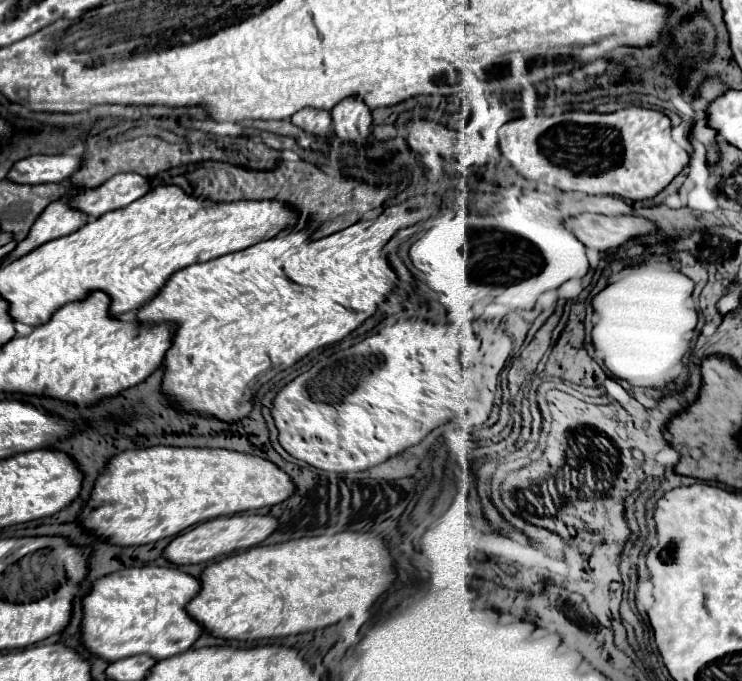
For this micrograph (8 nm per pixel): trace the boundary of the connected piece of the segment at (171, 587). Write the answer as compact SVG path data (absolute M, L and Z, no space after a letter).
M141 566L103 576L83 598L81 642L91 654L97 654L107 662L133 654L149 654L155 660L181 654L203 634L201 626L185 612L185 604L197 592L199 580L177 568Z

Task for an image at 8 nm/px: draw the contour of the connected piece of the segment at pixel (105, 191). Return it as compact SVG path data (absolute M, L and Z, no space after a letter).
M115 174L115 178L103 182L97 188L71 196L69 206L85 212L89 218L99 218L105 212L125 208L133 200L145 196L149 184L139 174Z

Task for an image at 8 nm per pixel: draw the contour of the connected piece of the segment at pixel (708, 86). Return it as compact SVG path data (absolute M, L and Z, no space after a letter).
M709 80L705 82L705 86L701 88L701 100L703 102L711 102L715 100L717 96L721 96L725 92L725 86L719 82L719 80Z

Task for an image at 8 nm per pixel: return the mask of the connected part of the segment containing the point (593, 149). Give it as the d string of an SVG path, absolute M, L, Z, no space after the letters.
M627 108L613 114L567 112L547 118L519 118L499 128L499 150L527 180L537 180L565 192L613 194L629 200L647 200L659 194L689 162L689 154L671 140L671 122L665 114L645 108Z

